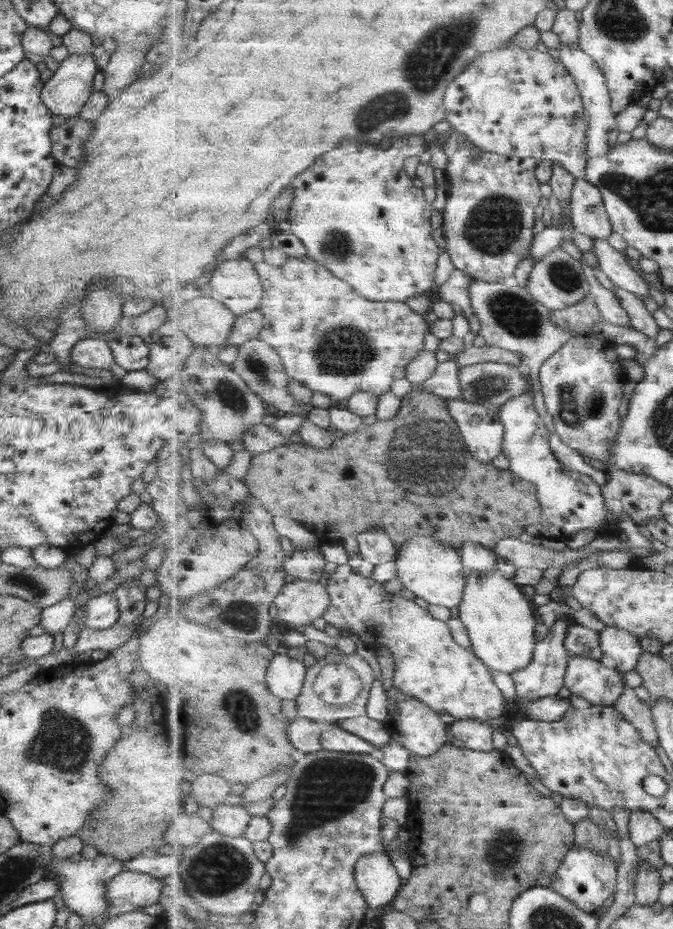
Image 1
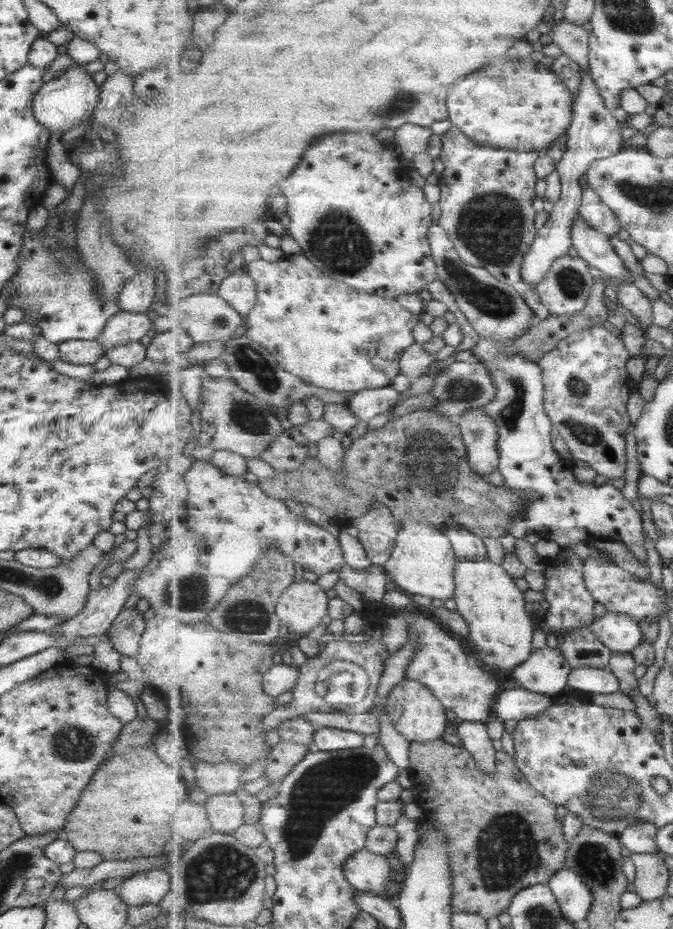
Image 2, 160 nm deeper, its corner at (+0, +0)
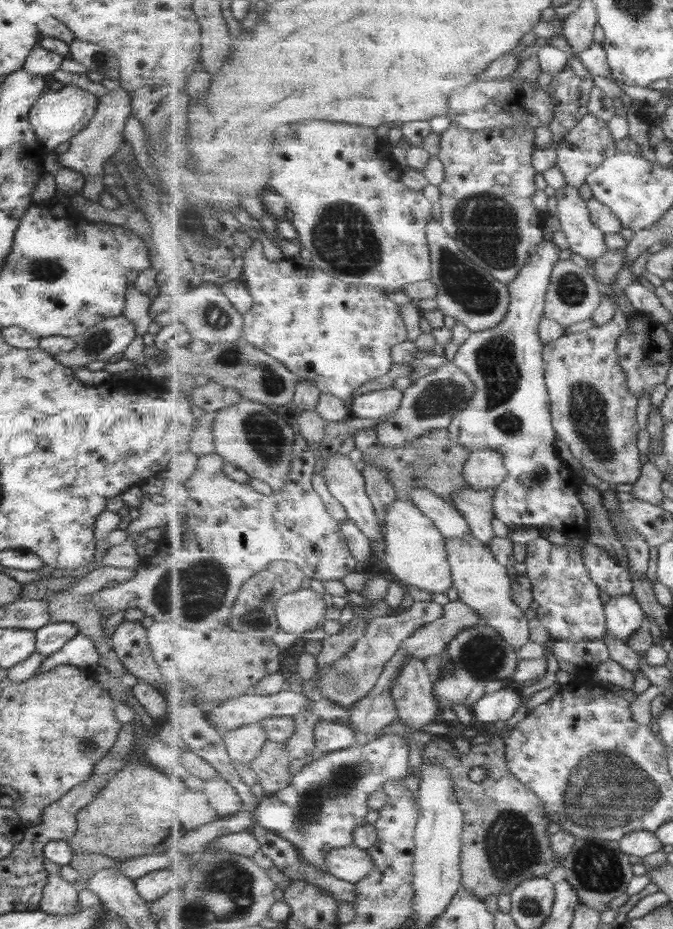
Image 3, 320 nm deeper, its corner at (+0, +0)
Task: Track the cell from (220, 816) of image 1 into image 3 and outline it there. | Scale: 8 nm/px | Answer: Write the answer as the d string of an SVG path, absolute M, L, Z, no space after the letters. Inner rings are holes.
M223 775L210 777L201 786L219 819L231 818L244 811L244 804L239 793Z

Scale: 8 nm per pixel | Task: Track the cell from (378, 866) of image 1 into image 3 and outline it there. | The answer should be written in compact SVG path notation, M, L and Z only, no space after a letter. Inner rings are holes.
M356 845L337 848L329 852L326 858L329 863L329 872L332 876L357 884L369 878L373 870L377 870L373 856L369 855L369 850L361 849Z

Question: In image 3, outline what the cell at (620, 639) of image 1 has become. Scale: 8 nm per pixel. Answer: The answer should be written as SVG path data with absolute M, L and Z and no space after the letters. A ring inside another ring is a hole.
M634 593L610 597L605 605L606 623L609 633L628 642L638 628L646 623L646 615Z

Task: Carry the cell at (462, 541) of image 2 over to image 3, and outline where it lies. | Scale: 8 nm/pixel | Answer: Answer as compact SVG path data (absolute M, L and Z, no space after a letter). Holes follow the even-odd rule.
M413 489L410 500L415 503L434 523L446 538L466 539L472 534L470 524L449 501L429 489Z

